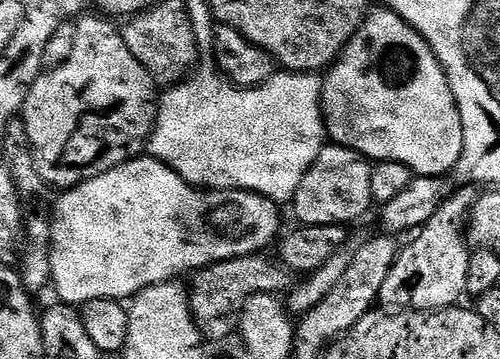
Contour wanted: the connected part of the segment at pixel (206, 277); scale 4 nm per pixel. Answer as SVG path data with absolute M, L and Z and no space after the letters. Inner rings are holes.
M262 253L249 254L246 258L234 258L228 262L216 262L214 266L205 266L194 275L195 283L190 283L191 311L195 323L204 339L219 342L241 326L245 304L255 294L278 295L279 290L287 292L292 289L292 271L278 261L270 262Z

